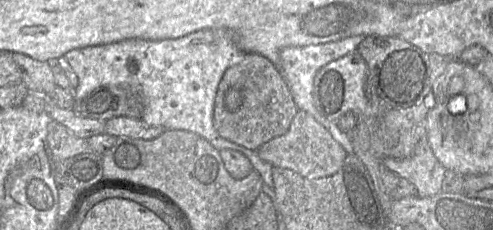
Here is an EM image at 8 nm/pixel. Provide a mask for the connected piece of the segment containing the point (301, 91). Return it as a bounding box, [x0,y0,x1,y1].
[279,35,365,154]

